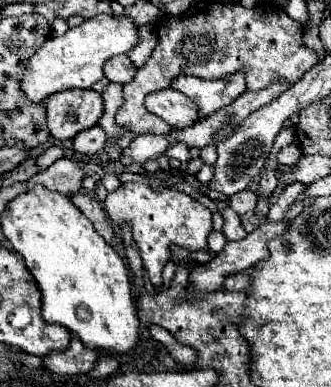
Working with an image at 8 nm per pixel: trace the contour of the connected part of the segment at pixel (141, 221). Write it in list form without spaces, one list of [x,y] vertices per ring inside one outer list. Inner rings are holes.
[[[149,181],[123,183],[121,189],[107,195],[105,211],[107,211],[109,219],[117,225],[121,221],[131,223],[133,239],[141,251],[141,259],[143,259],[143,265],[145,265],[145,271],[149,275],[153,289],[161,289],[161,285],[163,285],[161,271],[163,271],[165,263],[169,263],[173,259],[171,245],[177,245],[191,253],[199,251],[199,249],[207,249],[207,237],[213,231],[213,227],[211,227],[213,213],[205,205],[197,203],[191,195],[187,195],[183,191],[171,191],[171,189],[153,191],[149,187]]]

